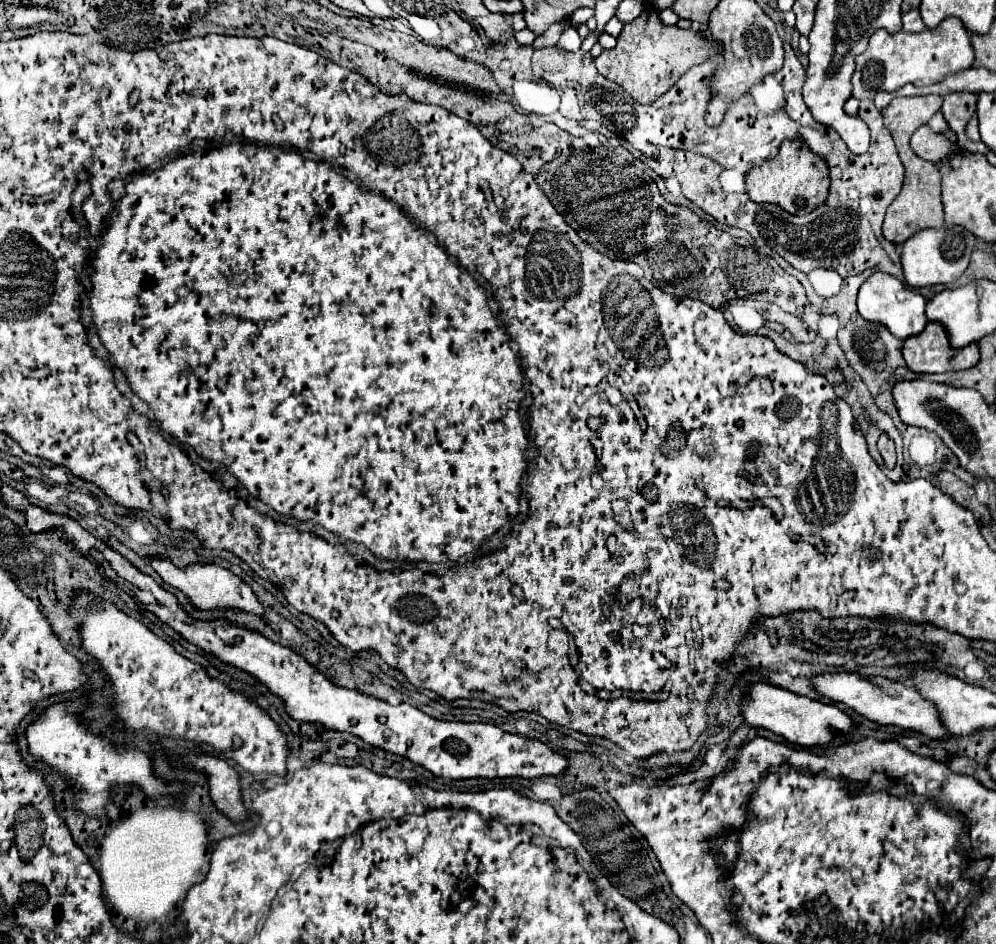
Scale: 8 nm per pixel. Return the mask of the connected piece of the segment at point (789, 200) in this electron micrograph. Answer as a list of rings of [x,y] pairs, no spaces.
[[[787,140],[781,144],[777,158],[753,166],[745,180],[747,194],[759,204],[777,204],[789,214],[809,214],[829,194],[829,168],[823,158],[811,152],[805,140]]]

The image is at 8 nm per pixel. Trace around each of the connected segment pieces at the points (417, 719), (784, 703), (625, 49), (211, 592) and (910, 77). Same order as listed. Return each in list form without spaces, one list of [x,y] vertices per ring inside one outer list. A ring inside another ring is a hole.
[[[15,490],[15,510],[25,512],[27,516],[27,528],[33,534],[49,532],[49,530],[61,530],[69,542],[73,542],[73,548],[81,554],[89,554],[87,558],[101,568],[101,560],[109,562],[109,566],[115,570],[119,578],[133,584],[139,590],[149,590],[155,596],[155,602],[149,606],[151,612],[161,622],[167,622],[175,632],[179,632],[187,642],[203,648],[205,652],[213,654],[225,664],[231,664],[253,678],[257,678],[261,684],[269,688],[271,694],[279,696],[285,704],[285,712],[297,720],[297,722],[315,722],[321,724],[327,730],[337,732],[351,732],[365,740],[371,746],[377,746],[385,752],[403,756],[435,776],[443,778],[539,778],[539,776],[555,776],[563,778],[569,762],[563,754],[551,750],[539,740],[525,738],[519,734],[503,732],[501,728],[493,724],[483,722],[443,722],[437,718],[431,718],[417,710],[411,704],[389,704],[385,700],[377,700],[371,696],[365,696],[357,690],[347,690],[335,686],[331,680],[327,680],[321,672],[317,672],[303,656],[295,654],[291,648],[285,648],[277,642],[267,640],[259,632],[245,630],[245,628],[233,628],[225,620],[215,622],[203,622],[191,618],[177,602],[177,598],[163,590],[151,576],[139,572],[129,560],[125,560],[119,552],[111,550],[105,542],[93,538],[87,530],[83,530],[75,520],[51,514],[39,506],[29,504],[29,500]]]
[[[755,684],[755,686],[751,686],[749,698],[741,706],[741,710],[743,710],[745,722],[749,726],[767,728],[767,730],[771,730],[775,734],[781,734],[789,742],[793,742],[797,746],[803,746],[803,748],[811,748],[811,746],[827,748],[831,744],[831,740],[835,738],[835,734],[851,732],[855,728],[853,718],[847,712],[839,710],[837,706],[793,694],[793,692],[777,688],[773,684]]]
[[[647,6],[647,10],[643,10],[643,14],[631,24],[625,24],[617,40],[619,42],[613,50],[603,50],[603,54],[595,58],[597,70],[641,104],[649,104],[663,96],[691,66],[703,62],[711,54],[721,54],[721,46],[711,38],[703,38],[699,32],[661,24],[659,12],[653,6]]]
[[[151,558],[149,566],[163,578],[163,582],[167,582],[169,586],[181,590],[197,610],[229,610],[231,608],[231,610],[241,610],[241,612],[257,614],[261,618],[265,614],[265,608],[257,600],[257,596],[253,594],[251,586],[245,584],[239,576],[235,576],[233,572],[229,572],[229,570],[225,570],[221,566],[191,564],[187,568],[177,568],[169,560],[165,560],[165,558]]]
[[[947,18],[933,30],[923,30],[919,34],[909,34],[909,32],[897,32],[889,34],[887,30],[877,30],[871,34],[867,50],[855,58],[857,70],[853,74],[853,96],[855,98],[865,98],[867,90],[897,90],[905,84],[915,84],[915,86],[931,86],[941,82],[947,74],[957,74],[959,70],[971,68],[973,66],[973,46],[971,46],[971,36],[961,26],[959,18]]]

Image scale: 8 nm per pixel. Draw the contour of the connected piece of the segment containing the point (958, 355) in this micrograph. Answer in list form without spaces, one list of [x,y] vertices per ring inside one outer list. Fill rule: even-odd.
[[[931,322],[921,334],[909,336],[905,340],[903,358],[917,374],[941,374],[973,368],[979,362],[979,348],[977,344],[965,346],[961,350],[951,348],[943,326]]]

